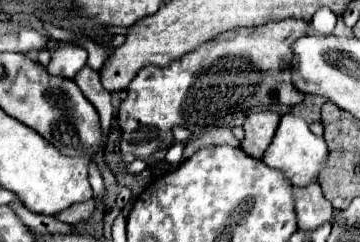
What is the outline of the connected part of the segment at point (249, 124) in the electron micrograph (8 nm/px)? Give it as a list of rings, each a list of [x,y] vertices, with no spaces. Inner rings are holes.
[[[263,110],[263,112],[253,112],[247,116],[243,128],[245,128],[245,140],[241,142],[241,148],[255,158],[261,158],[267,146],[271,144],[275,130],[279,126],[281,114],[273,110]]]

